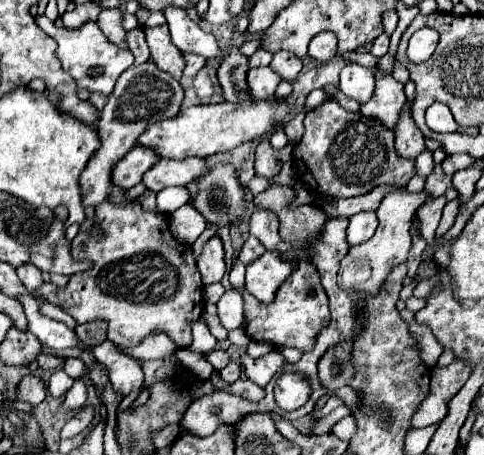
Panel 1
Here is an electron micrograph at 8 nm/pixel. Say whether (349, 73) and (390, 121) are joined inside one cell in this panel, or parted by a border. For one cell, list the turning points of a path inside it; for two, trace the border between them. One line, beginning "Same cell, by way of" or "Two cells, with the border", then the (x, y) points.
Two cells, with the border (361, 104), (367, 103), (374, 96), (376, 84), (374, 70)

